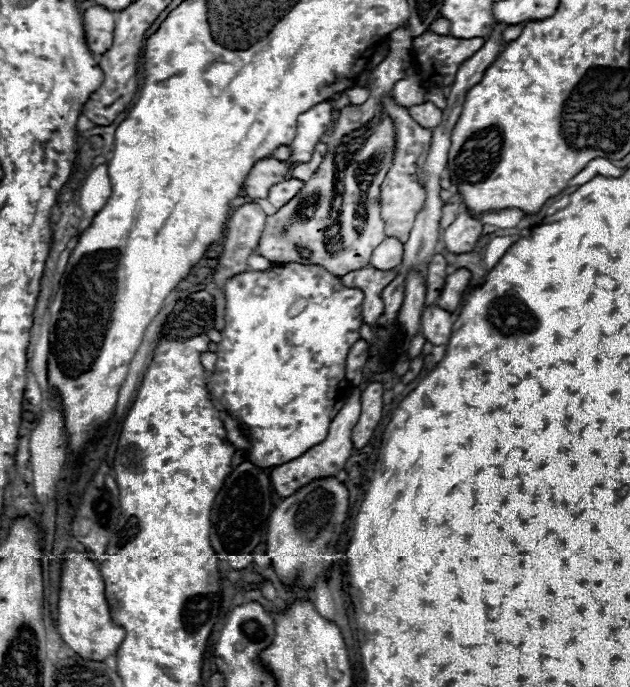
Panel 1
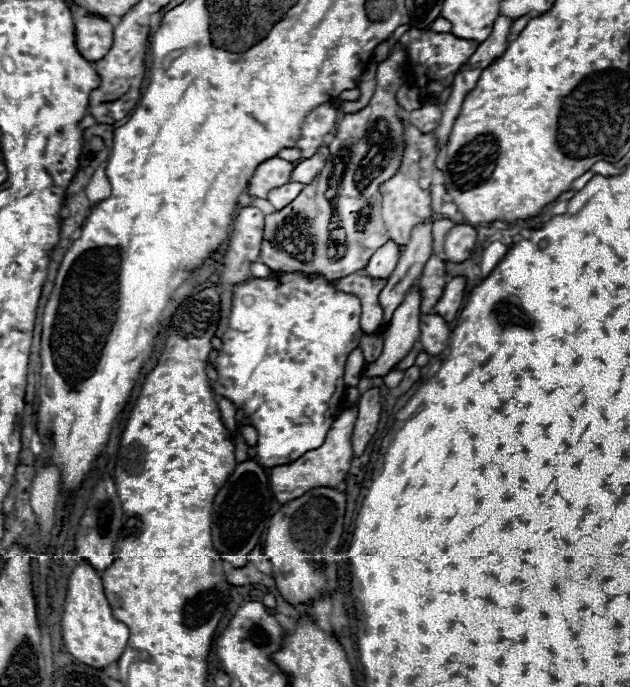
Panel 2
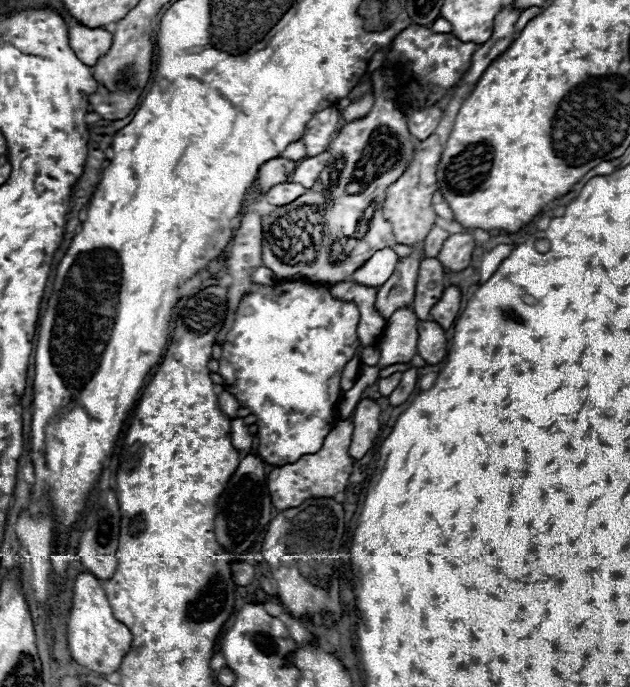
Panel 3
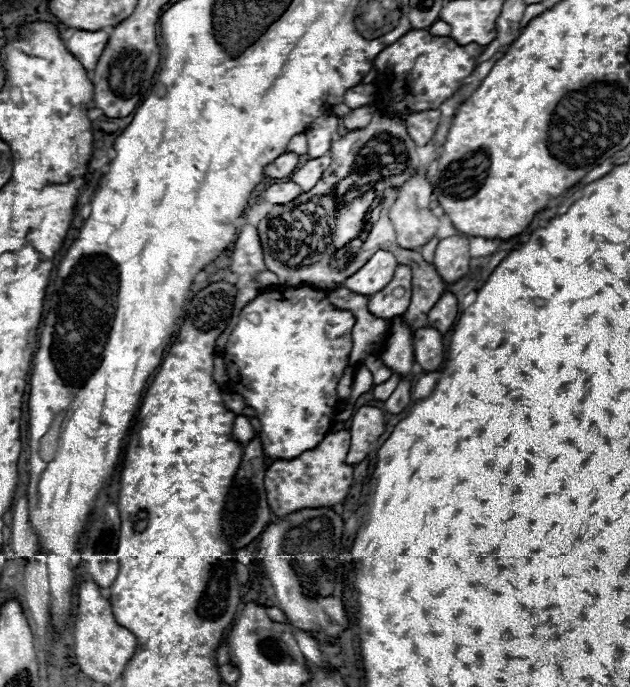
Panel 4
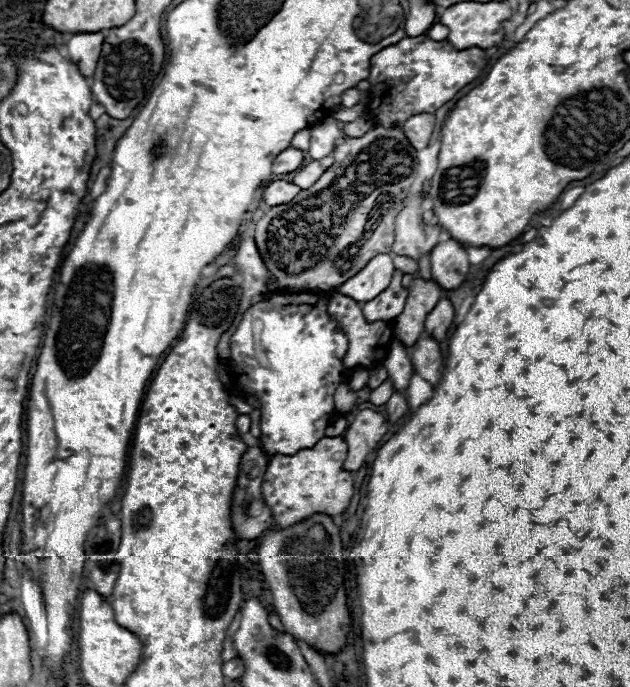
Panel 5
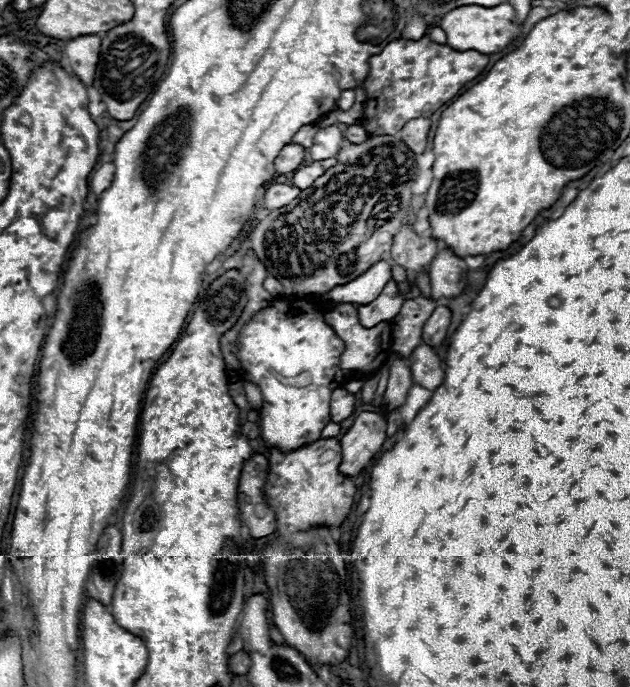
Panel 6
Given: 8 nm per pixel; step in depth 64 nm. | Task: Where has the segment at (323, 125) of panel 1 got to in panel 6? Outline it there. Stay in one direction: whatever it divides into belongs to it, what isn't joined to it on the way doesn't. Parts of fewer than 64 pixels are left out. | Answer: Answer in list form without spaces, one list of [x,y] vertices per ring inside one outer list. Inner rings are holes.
[[[338,126],[318,128],[316,140],[312,148],[308,148],[308,154],[312,160],[328,160],[328,158],[334,158],[344,144],[346,144],[346,138]]]

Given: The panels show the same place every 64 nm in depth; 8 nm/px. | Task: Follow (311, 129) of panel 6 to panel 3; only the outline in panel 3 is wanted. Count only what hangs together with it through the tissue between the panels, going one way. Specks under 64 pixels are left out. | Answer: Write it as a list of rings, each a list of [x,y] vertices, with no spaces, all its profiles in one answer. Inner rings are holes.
[[[300,138],[300,140],[296,140],[296,142],[292,142],[284,152],[282,152],[282,156],[284,158],[292,158],[292,160],[300,160],[300,158],[304,158],[306,156],[306,146],[304,146],[304,140]]]

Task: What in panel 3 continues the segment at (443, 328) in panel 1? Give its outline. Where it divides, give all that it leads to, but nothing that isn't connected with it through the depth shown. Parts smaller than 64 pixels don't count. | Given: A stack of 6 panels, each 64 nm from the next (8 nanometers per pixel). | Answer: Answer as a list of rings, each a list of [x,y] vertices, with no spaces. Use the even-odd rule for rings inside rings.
[[[418,322],[416,350],[426,364],[440,364],[446,356],[446,336],[436,322]]]

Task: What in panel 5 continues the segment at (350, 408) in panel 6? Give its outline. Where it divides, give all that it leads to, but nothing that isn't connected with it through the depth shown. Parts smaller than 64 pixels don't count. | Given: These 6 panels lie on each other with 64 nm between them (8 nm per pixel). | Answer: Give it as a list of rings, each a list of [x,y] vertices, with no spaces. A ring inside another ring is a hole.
[[[340,384],[334,392],[334,410],[340,416],[346,416],[352,412],[354,404],[356,404],[356,394],[348,388],[348,384]]]

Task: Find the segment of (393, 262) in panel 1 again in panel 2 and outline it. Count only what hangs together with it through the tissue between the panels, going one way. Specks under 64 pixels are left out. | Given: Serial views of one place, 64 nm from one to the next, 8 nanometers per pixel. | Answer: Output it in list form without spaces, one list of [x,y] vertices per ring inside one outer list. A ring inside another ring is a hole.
[[[390,240],[388,244],[384,244],[382,248],[378,248],[372,254],[372,258],[368,260],[362,274],[370,276],[370,278],[388,278],[394,272],[396,264],[398,264],[398,258],[400,258],[398,244]]]

